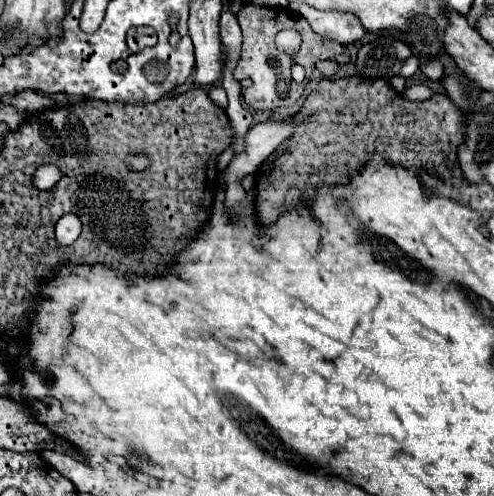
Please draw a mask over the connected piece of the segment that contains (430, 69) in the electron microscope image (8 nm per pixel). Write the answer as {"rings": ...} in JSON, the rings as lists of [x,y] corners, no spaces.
{"rings":[[[438,59],[428,61],[420,69],[429,80],[439,82],[443,78],[443,66]]]}

